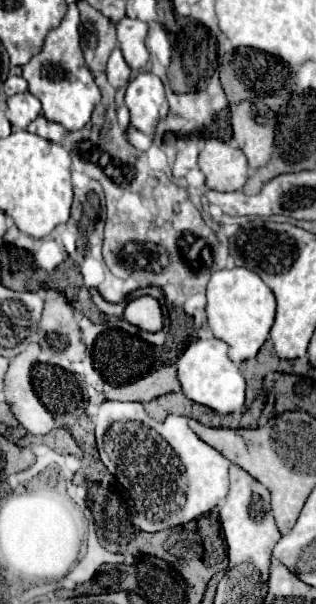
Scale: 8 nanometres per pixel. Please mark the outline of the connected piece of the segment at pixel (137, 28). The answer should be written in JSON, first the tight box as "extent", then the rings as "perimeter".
{"extent":[117,17,149,71],"perimeter":[[[123,17],[117,23],[119,49],[123,51],[123,57],[133,71],[141,71],[149,61],[145,37],[147,37],[147,23],[129,17]]]}

